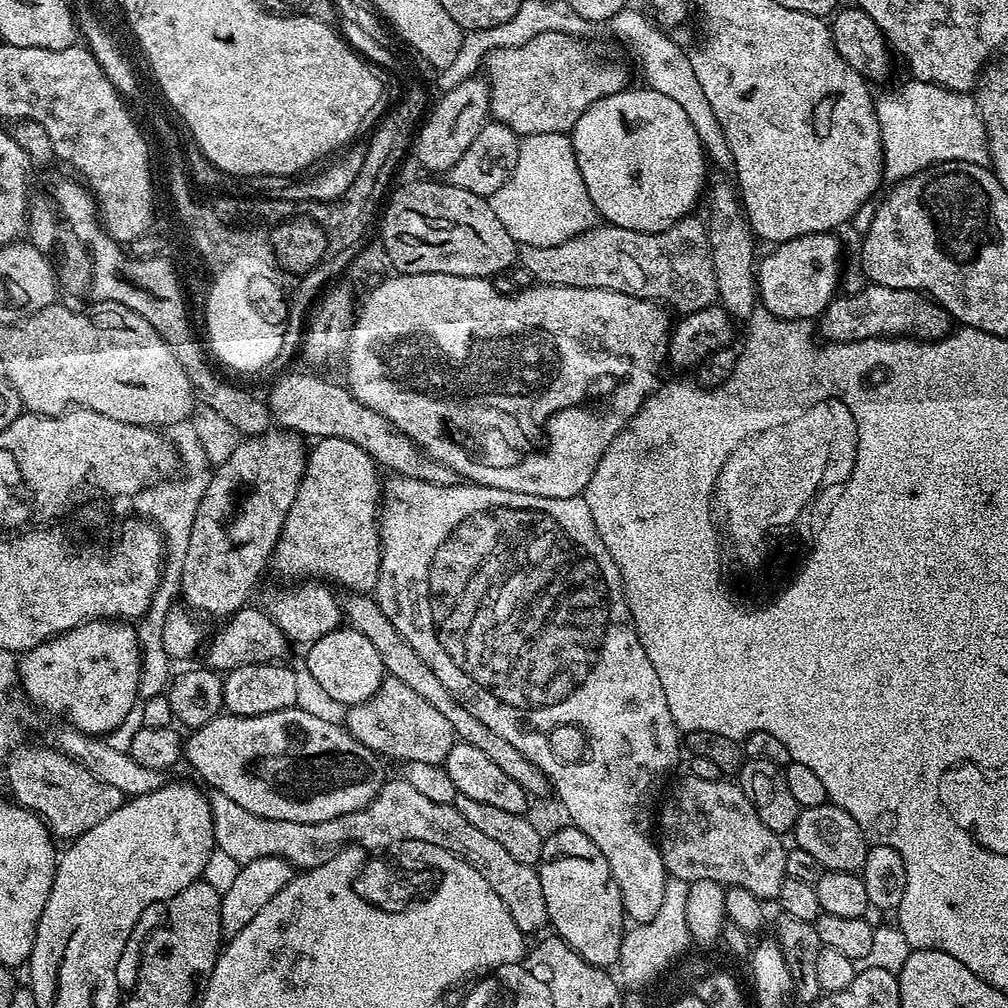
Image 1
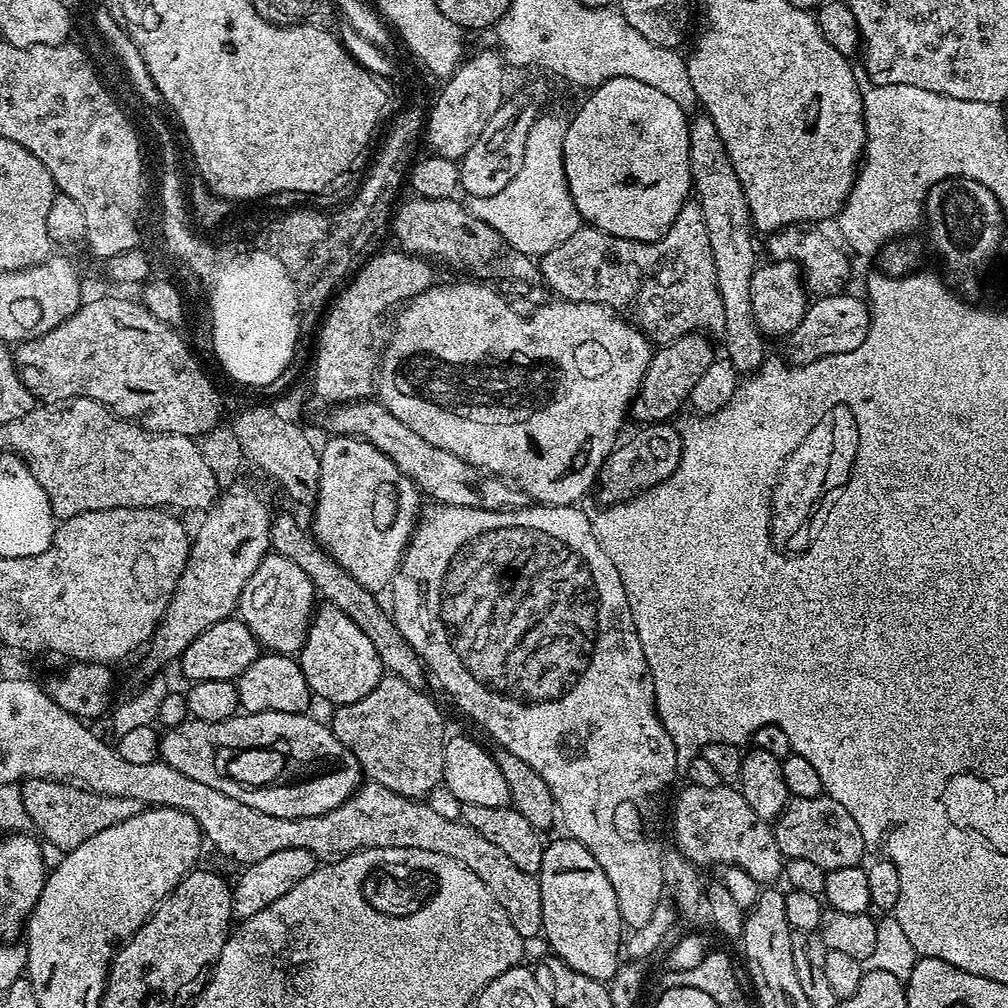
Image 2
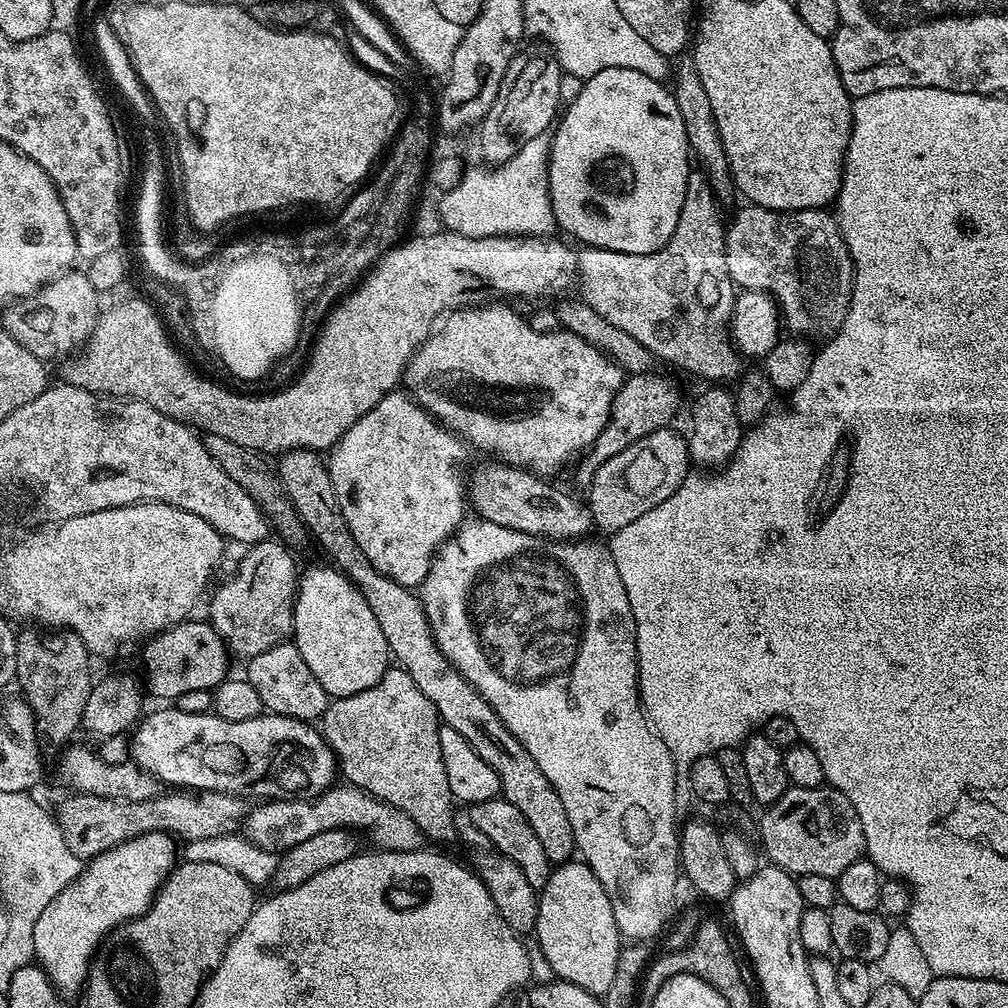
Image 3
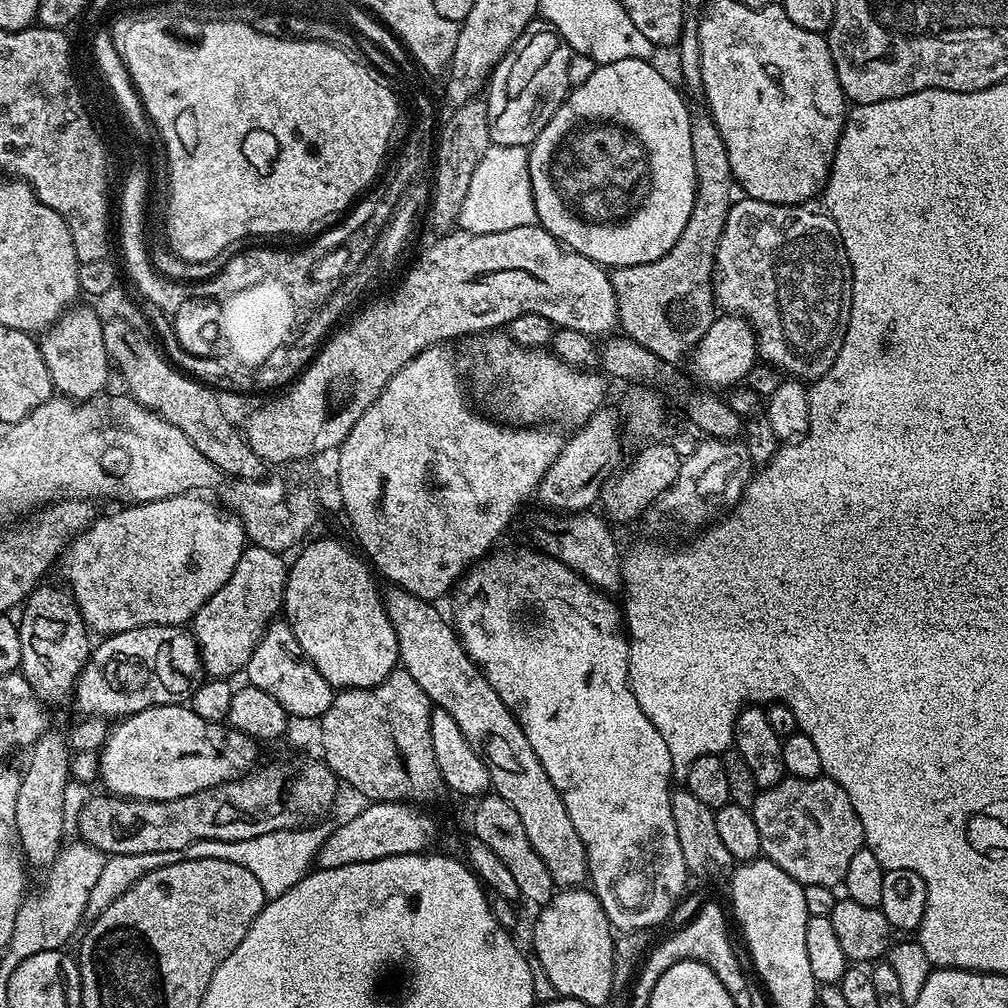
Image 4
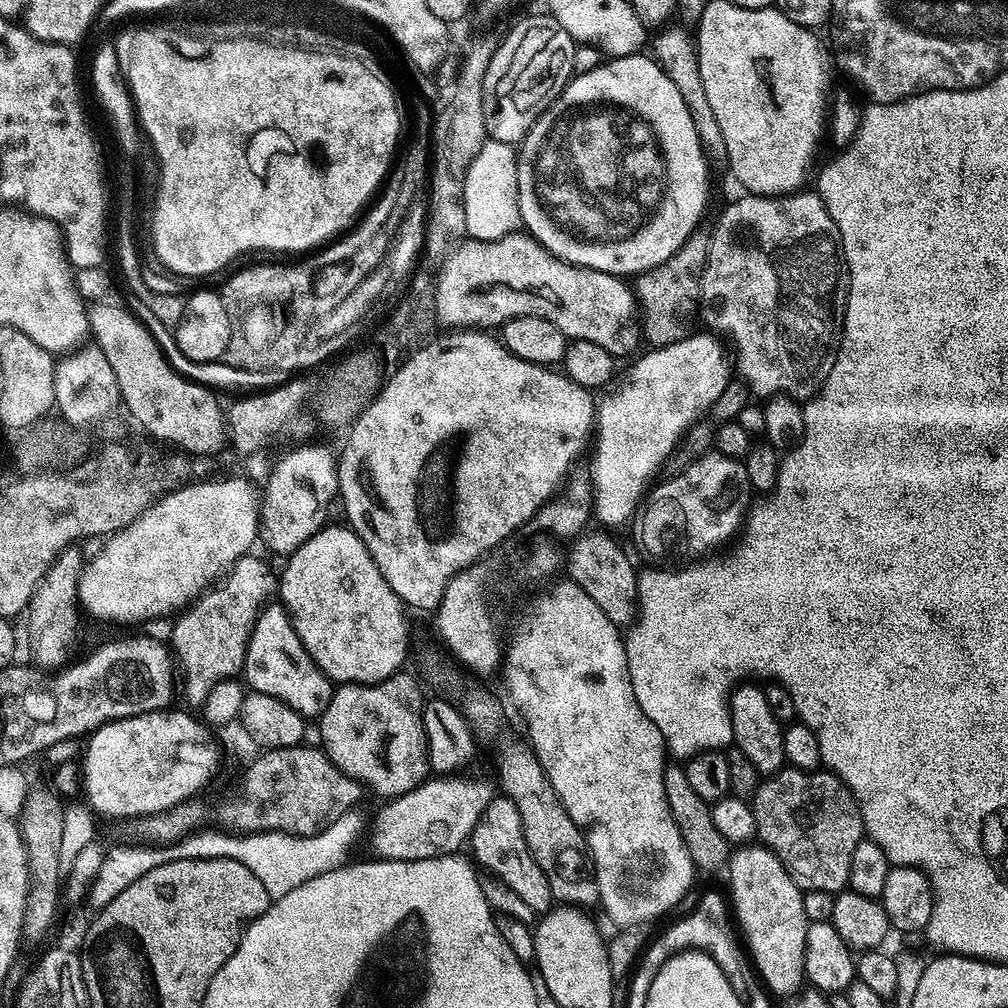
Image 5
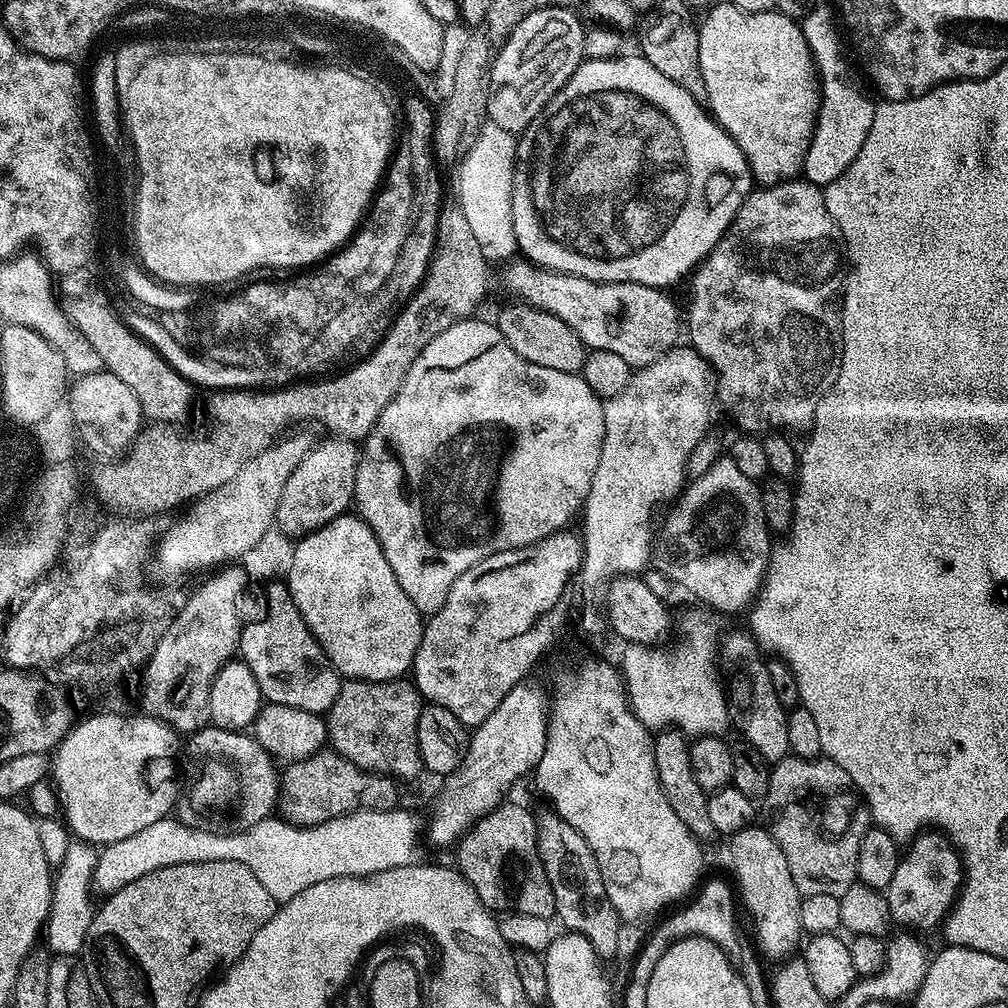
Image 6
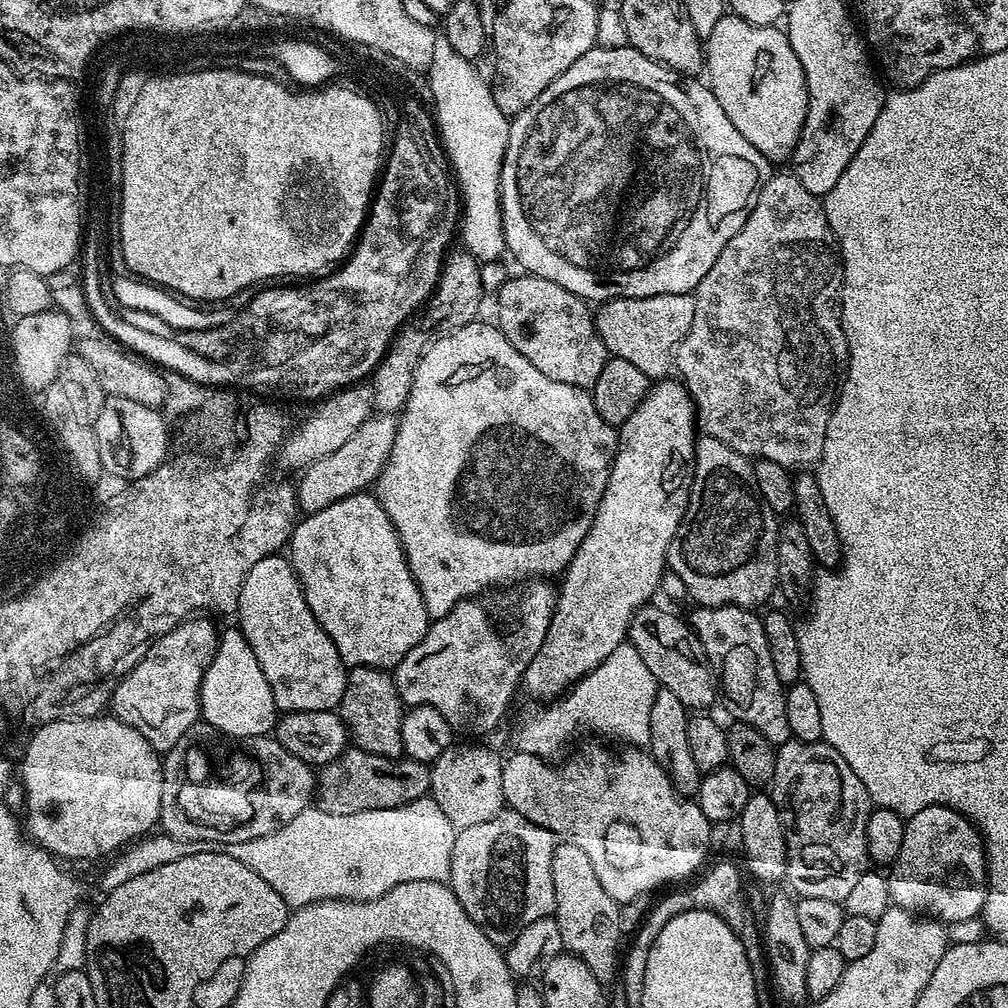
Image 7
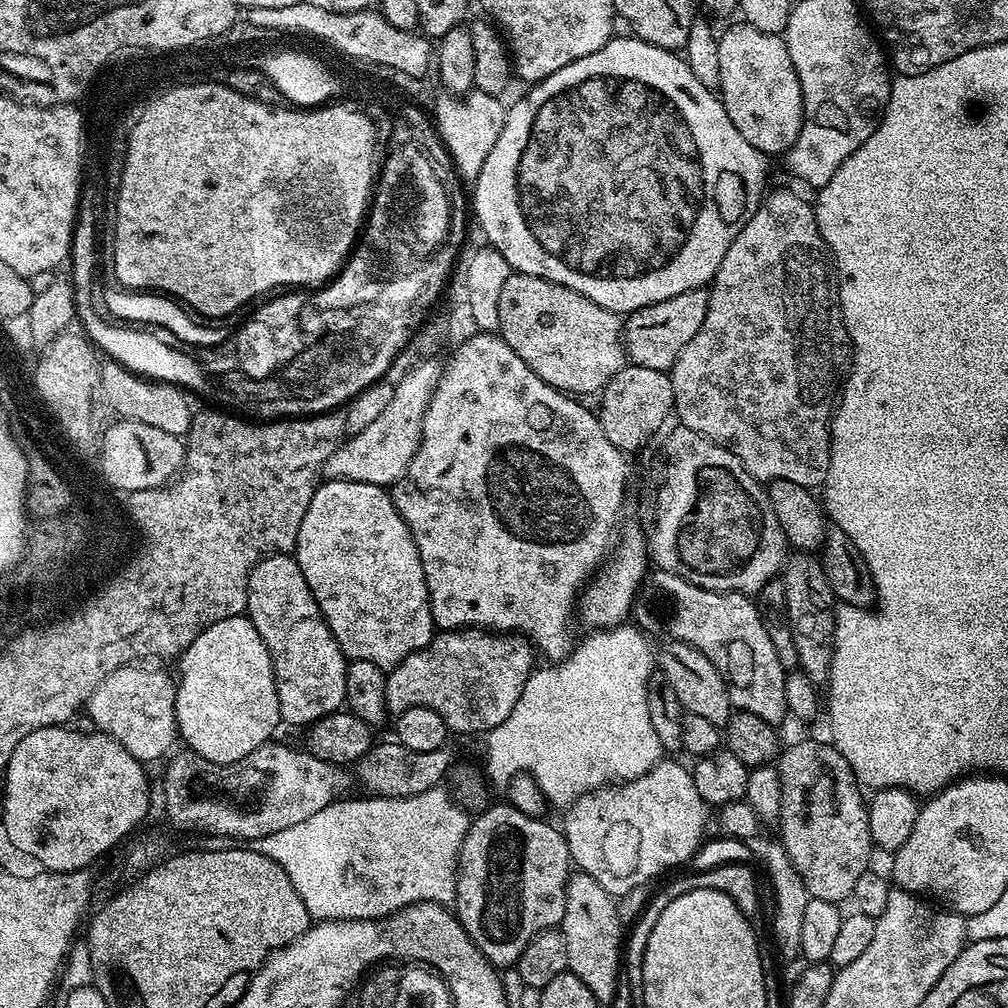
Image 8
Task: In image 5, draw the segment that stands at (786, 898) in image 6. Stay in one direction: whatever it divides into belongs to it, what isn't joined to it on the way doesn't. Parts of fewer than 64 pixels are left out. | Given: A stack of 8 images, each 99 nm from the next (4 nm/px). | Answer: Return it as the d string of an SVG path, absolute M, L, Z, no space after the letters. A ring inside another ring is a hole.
M756 842L737 847L729 855L727 872L728 880L732 883L730 904L734 909L735 919L737 916L744 927L744 936L752 951L751 963L754 968L756 963L755 971L758 976L760 971L760 976L764 979L763 987L772 994L795 993L806 980L804 951L810 921L806 918L806 910L802 910L804 892L790 878L780 859L770 849Z

